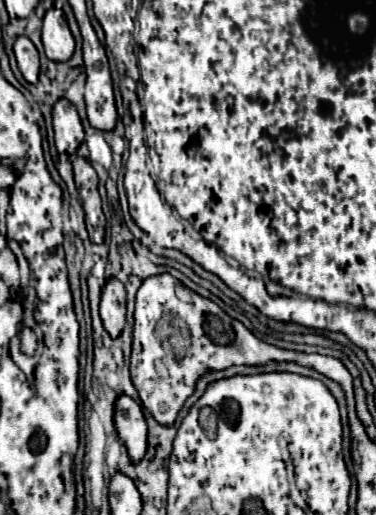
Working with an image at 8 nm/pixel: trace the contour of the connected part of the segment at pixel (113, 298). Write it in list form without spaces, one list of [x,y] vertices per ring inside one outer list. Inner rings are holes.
[[[116,278],[108,280],[102,290],[100,316],[102,316],[106,332],[112,338],[118,338],[126,326],[126,290],[122,282]]]

